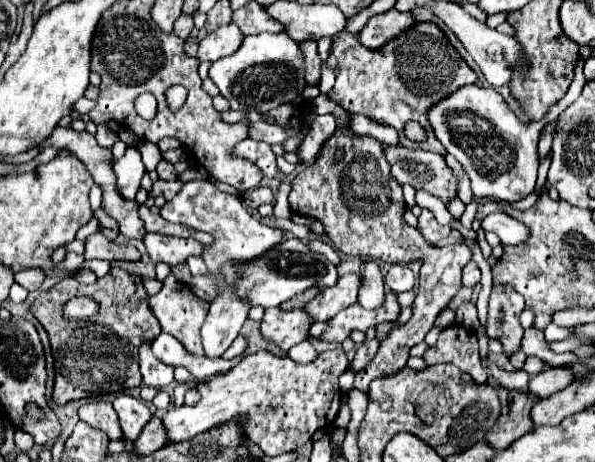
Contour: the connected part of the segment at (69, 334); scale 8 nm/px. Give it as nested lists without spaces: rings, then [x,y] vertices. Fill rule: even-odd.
[[[115,267],[93,285],[83,285],[77,279],[63,279],[37,295],[31,305],[31,313],[47,329],[51,339],[57,373],[53,401],[57,405],[65,405],[87,395],[113,393],[141,385],[137,349],[141,343],[155,339],[161,333],[157,317],[147,305],[147,297],[141,277]],[[75,295],[91,295],[101,303],[99,313],[91,321],[69,323],[63,319],[61,305]]]

